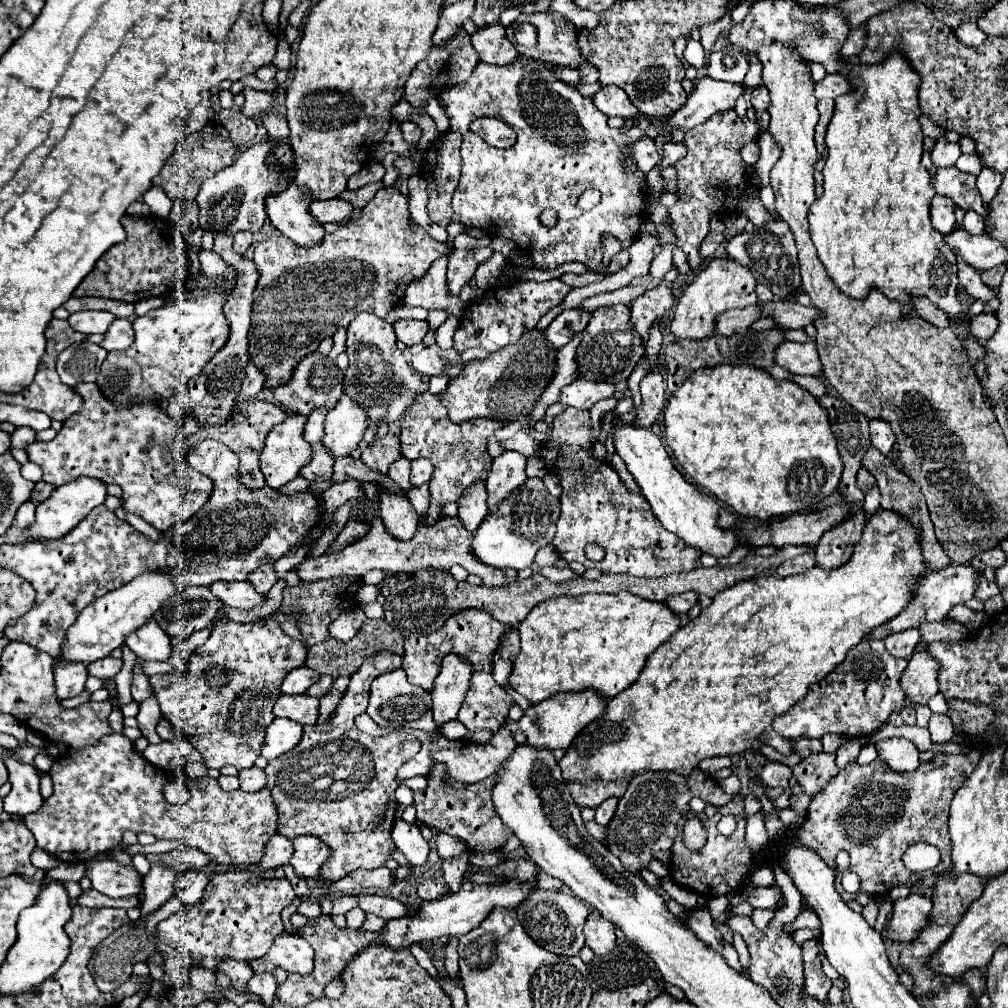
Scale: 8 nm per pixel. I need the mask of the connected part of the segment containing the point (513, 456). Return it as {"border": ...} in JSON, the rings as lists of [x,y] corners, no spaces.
{"border":[[[511,450],[503,452],[501,456],[493,460],[489,480],[485,482],[487,484],[487,506],[491,514],[497,512],[499,504],[527,480],[525,460],[527,458],[523,454],[511,452]]]}

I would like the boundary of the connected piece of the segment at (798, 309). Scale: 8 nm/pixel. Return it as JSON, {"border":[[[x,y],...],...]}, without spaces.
{"border":[[[773,300],[769,304],[761,304],[763,316],[773,316],[779,326],[785,328],[805,328],[809,324],[815,324],[817,318],[821,318],[819,308],[815,306],[801,306],[801,304],[791,304],[783,300]]]}

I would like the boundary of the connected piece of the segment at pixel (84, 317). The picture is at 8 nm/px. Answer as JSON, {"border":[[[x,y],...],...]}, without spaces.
{"border":[[[85,310],[69,316],[69,324],[73,326],[73,330],[83,334],[93,334],[93,332],[105,334],[113,320],[115,316],[111,312],[99,312],[99,310]]]}

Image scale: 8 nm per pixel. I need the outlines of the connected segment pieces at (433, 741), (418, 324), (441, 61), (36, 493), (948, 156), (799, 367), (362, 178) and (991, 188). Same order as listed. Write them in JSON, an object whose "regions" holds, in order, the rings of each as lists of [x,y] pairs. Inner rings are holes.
{"regions":[[[[413,730],[415,737],[421,742],[422,747],[418,754],[411,760],[403,764],[398,770],[397,777],[400,781],[413,778],[413,776],[427,776],[429,768],[437,762],[444,763],[447,766],[447,780],[461,780],[467,784],[479,782],[483,778],[489,778],[495,774],[497,766],[513,752],[517,742],[509,736],[509,732],[499,730],[491,742],[487,744],[477,744],[471,740],[449,740],[444,735],[435,732],[426,732],[423,730]]],[[[397,320],[393,324],[395,328],[395,334],[397,334],[397,340],[405,342],[407,346],[413,346],[413,344],[419,344],[425,334],[429,332],[429,322],[427,320]]],[[[461,30],[447,46],[443,46],[443,48],[433,46],[433,48],[431,48],[431,54],[429,54],[421,64],[417,64],[417,68],[411,72],[411,78],[409,78],[407,84],[405,84],[407,100],[409,100],[413,106],[425,104],[427,98],[435,98],[435,96],[439,96],[443,90],[447,90],[447,88],[451,88],[451,86],[455,86],[455,84],[465,82],[465,80],[471,76],[471,72],[473,72],[473,68],[477,66],[477,62],[479,62],[479,56],[477,56],[475,48],[471,46],[471,40],[467,38],[465,30]]],[[[37,482],[37,486],[35,486],[35,490],[33,490],[33,494],[31,494],[31,500],[33,502],[45,502],[47,498],[49,498],[49,494],[51,494],[51,490],[53,490],[55,486],[53,484],[47,484],[47,482]]],[[[945,136],[935,142],[935,148],[931,152],[935,166],[953,166],[957,162],[957,156],[961,156],[961,146],[949,142]]],[[[785,342],[777,348],[775,362],[787,368],[793,374],[807,374],[807,376],[823,376],[823,364],[819,360],[817,348],[813,342]]],[[[381,162],[365,164],[365,168],[363,168],[359,174],[355,174],[355,176],[351,176],[351,178],[349,178],[347,188],[349,188],[349,190],[357,190],[357,188],[361,188],[361,186],[365,186],[365,184],[381,182],[383,174],[385,174],[385,168],[383,168],[383,164],[381,164]]],[[[983,168],[983,172],[977,176],[977,188],[985,202],[991,202],[991,198],[999,190],[999,184],[1001,184],[1001,174],[993,172],[991,168]]]]}

